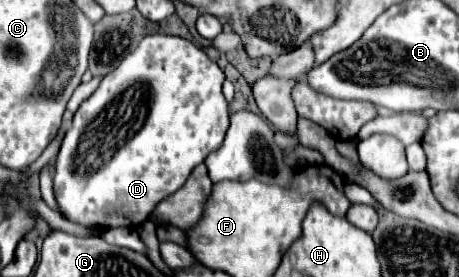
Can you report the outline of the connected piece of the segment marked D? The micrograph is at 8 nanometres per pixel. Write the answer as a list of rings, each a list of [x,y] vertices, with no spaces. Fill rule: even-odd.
[[[167,34],[145,36],[139,42],[139,46],[131,54],[127,54],[113,72],[109,72],[103,78],[99,88],[79,106],[79,110],[73,116],[73,124],[63,138],[63,144],[61,144],[57,162],[55,162],[55,178],[53,178],[53,192],[55,192],[55,200],[57,200],[61,216],[71,222],[77,222],[83,226],[95,226],[95,228],[117,228],[117,226],[137,228],[141,222],[145,222],[149,218],[149,214],[155,210],[155,206],[161,200],[165,200],[167,196],[171,196],[173,192],[177,192],[189,178],[191,170],[223,144],[225,132],[229,128],[227,100],[223,98],[223,92],[221,92],[223,80],[225,80],[225,74],[221,72],[221,68],[201,48],[197,48],[189,40],[177,38],[177,36],[167,36]]]

